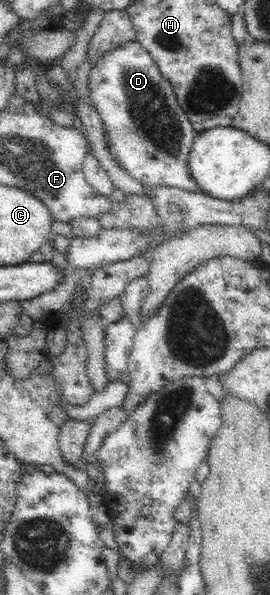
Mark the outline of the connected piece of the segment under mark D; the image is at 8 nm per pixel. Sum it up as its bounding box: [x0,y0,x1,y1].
[88,40,199,192]

